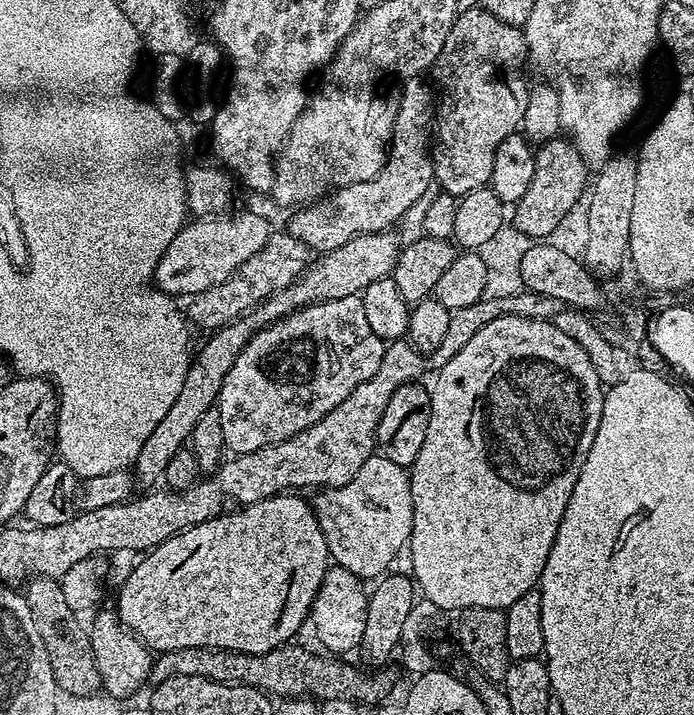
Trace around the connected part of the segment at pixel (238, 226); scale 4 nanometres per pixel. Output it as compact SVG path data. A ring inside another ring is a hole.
M240 212L237 216L228 215L217 214L189 219L180 229L180 233L172 239L170 246L166 246L166 254L162 254L156 267L155 287L167 292L173 298L181 298L180 296L195 298L202 290L210 290L210 286L218 286L222 282L226 282L226 278L233 276L238 270L238 266L242 266L242 262L246 262L246 258L254 258L254 254L258 254L262 250L262 246L266 246L270 229L268 229L267 222L258 213Z

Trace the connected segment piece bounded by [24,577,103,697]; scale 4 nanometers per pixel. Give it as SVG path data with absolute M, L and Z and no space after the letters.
M33 577L24 590L30 618L41 637L50 664L54 680L62 690L76 697L86 697L97 693L102 687L101 675L94 662L94 652L89 631L80 624L77 613L72 611L65 599L61 583L53 577Z

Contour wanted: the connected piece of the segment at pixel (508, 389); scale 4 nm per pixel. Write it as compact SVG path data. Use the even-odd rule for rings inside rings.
M502 316L494 318L488 325L482 326L470 342L463 346L462 350L455 354L450 362L446 362L442 368L435 373L436 385L431 385L432 409L430 410L430 426L426 426L426 442L422 442L422 450L418 450L418 458L412 463L410 477L413 496L413 530L410 541L410 551L412 550L412 569L411 575L422 593L423 599L437 608L441 613L449 612L455 614L462 611L463 608L498 608L506 610L522 594L533 591L539 585L540 575L546 566L546 558L550 558L550 550L554 546L554 538L558 534L558 526L562 522L562 514L566 514L566 502L570 502L570 494L574 494L574 486L578 482L578 474L582 474L582 466L586 462L586 454L590 454L590 446L594 446L594 434L598 434L598 422L602 418L602 406L604 405L605 389L600 388L601 373L596 371L594 362L588 357L588 352L570 338L560 329L559 323L549 322L548 320L531 320L528 317Z

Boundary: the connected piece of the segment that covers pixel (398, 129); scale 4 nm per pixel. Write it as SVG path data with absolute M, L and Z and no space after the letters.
M417 75L403 81L400 105L397 103L394 108L388 157L379 174L372 180L335 189L336 204L327 204L329 201L321 198L295 213L297 216L290 225L292 236L303 241L310 250L316 251L317 248L317 253L323 254L350 242L350 238L355 236L391 229L395 220L402 219L416 203L419 205L429 195L428 187L434 184L430 151L430 129L434 124L434 88L427 79L422 79Z

